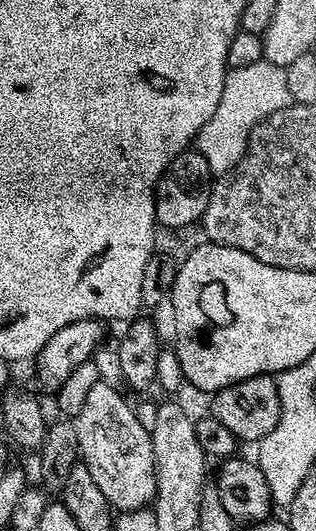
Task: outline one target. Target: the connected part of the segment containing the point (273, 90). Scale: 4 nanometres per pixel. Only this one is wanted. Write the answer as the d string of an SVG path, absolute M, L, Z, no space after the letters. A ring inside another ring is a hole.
M263 58L258 64L231 68L226 73L224 94L212 113L212 118L204 122L196 137L196 150L204 154L211 173L221 174L232 170L248 146L252 130L264 118L284 110L292 103L288 90L288 74L284 68Z

